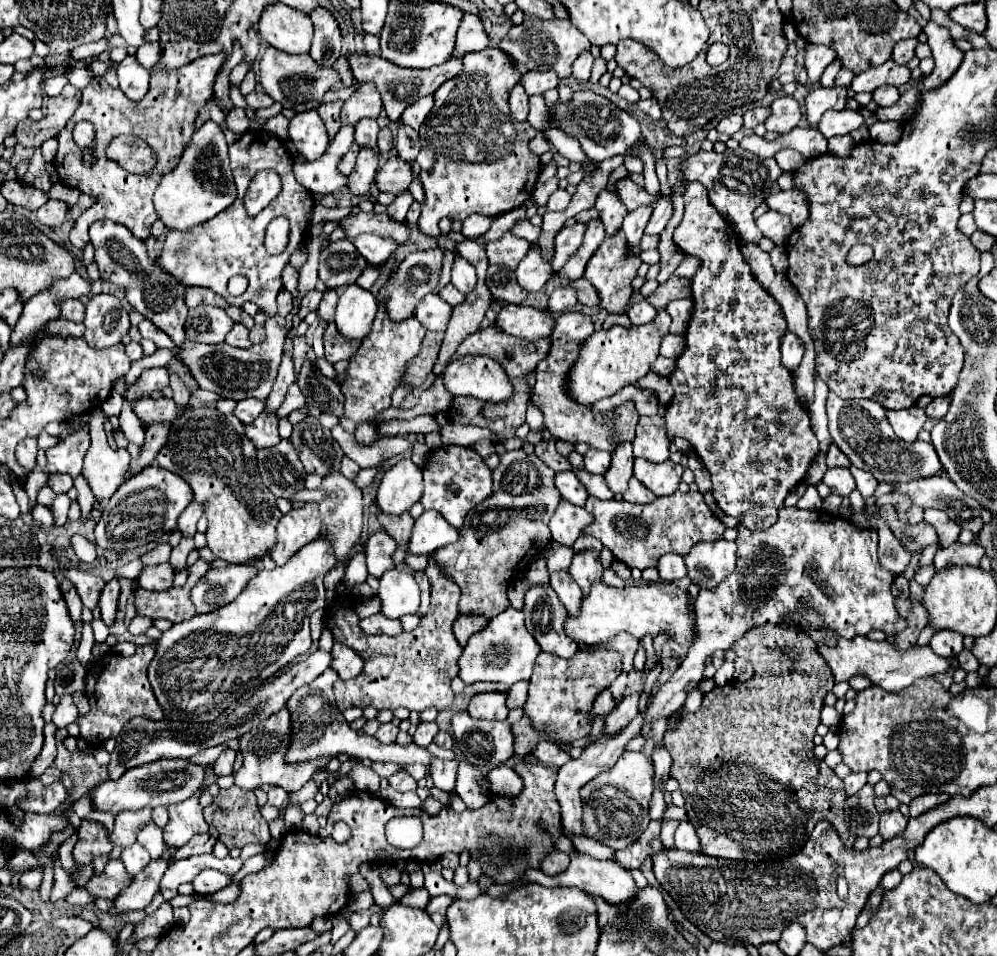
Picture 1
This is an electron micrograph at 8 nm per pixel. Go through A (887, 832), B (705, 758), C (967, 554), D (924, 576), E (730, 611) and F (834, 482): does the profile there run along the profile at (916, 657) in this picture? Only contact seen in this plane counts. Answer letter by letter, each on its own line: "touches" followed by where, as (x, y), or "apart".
A: apart
B: touches (825, 663)
C: apart
D: apart
E: touches (841, 636)
F: apart

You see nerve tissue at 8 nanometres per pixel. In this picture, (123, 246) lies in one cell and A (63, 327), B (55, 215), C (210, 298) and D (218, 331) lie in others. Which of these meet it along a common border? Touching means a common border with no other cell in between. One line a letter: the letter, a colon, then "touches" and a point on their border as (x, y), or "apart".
A: apart
B: apart
C: touches (184, 299)
D: touches (184, 325)

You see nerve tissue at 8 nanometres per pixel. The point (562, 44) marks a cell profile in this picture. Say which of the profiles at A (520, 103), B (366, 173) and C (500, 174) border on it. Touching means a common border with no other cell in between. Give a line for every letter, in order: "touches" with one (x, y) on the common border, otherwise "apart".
A: apart
B: apart
C: touches (509, 56)

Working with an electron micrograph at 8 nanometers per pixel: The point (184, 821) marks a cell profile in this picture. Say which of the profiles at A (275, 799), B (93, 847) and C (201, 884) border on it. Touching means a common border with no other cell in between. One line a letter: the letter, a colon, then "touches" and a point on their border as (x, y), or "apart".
A: apart
B: apart
C: apart

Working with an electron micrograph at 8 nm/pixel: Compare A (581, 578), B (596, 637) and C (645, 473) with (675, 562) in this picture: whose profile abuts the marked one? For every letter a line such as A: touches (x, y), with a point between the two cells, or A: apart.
A: apart
B: touches (668, 582)
C: apart

